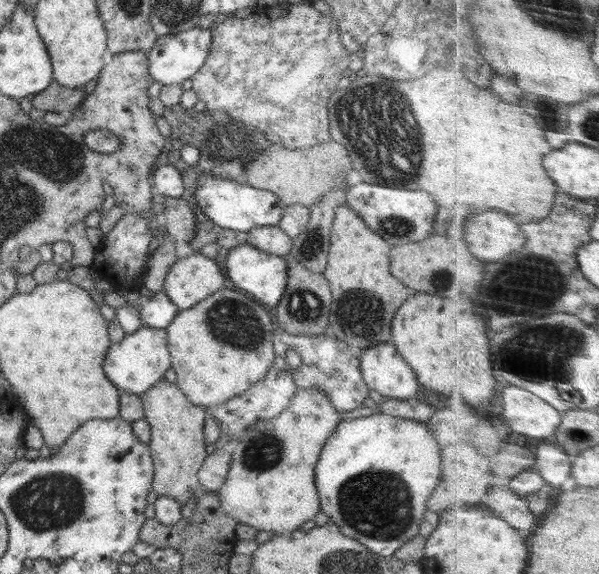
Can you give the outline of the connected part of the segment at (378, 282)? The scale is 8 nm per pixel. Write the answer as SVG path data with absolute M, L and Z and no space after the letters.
M346 201L345 204L337 207L331 228L331 246L329 247L327 266L322 272L329 282L332 295L328 317L328 322L330 322L328 333L332 332L331 335L353 347L357 352L362 348L376 346L379 342L391 340L390 322L394 318L394 312L402 306L402 302L408 296L414 294L414 290L404 286L403 282L400 282L390 272L390 250L392 250L392 245L372 232L357 215L357 212L347 206Z

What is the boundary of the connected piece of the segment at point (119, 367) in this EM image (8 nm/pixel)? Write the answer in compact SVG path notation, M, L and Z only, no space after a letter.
M142 326L132 334L126 333L120 342L112 343L103 362L106 378L121 392L141 395L156 382L165 378L171 366L165 328Z

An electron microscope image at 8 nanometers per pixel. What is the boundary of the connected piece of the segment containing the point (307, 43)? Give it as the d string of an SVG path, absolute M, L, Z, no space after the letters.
M308 3L266 7L257 4L246 18L228 16L212 30L212 48L206 62L192 76L191 89L206 103L209 113L226 113L236 124L252 126L264 136L287 149L307 149L330 140L329 99L334 94L344 70L350 68L350 51L342 45L334 16L322 15Z

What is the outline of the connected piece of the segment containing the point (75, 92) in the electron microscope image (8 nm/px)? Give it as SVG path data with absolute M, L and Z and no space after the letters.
M53 80L48 88L31 96L30 99L36 111L42 111L44 114L51 111L71 115L81 105L85 96L84 87L66 88Z

